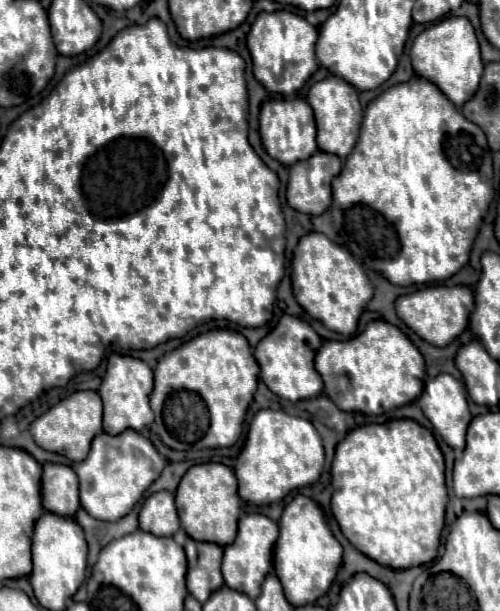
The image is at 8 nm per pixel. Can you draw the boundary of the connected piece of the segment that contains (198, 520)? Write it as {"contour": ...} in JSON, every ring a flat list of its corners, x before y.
{"contour":[[204,462,188,468,176,490,176,508,182,528,190,538,214,542,218,546,232,544,240,512,240,496,236,490,234,472,228,466,214,462]]}

